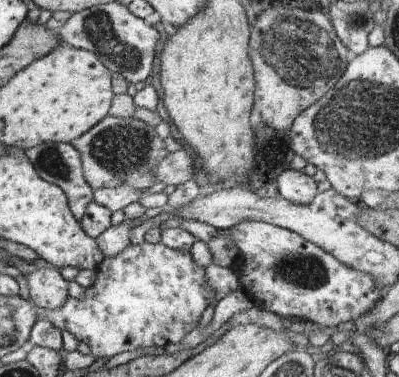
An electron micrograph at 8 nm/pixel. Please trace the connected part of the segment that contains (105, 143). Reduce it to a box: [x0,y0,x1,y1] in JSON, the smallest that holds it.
[70,115,170,190]

